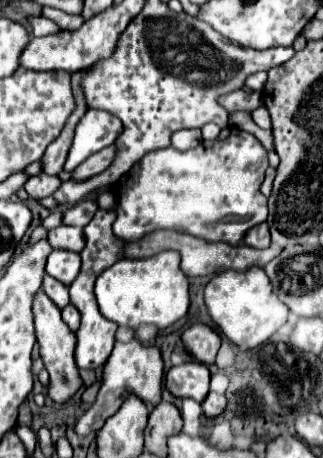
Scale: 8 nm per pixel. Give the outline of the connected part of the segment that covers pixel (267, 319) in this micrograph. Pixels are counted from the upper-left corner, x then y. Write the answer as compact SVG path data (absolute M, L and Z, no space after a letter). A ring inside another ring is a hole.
M250 268L248 272L228 270L218 274L208 282L204 302L212 320L240 350L250 350L264 344L288 318L288 306L274 294L270 278L262 268Z

